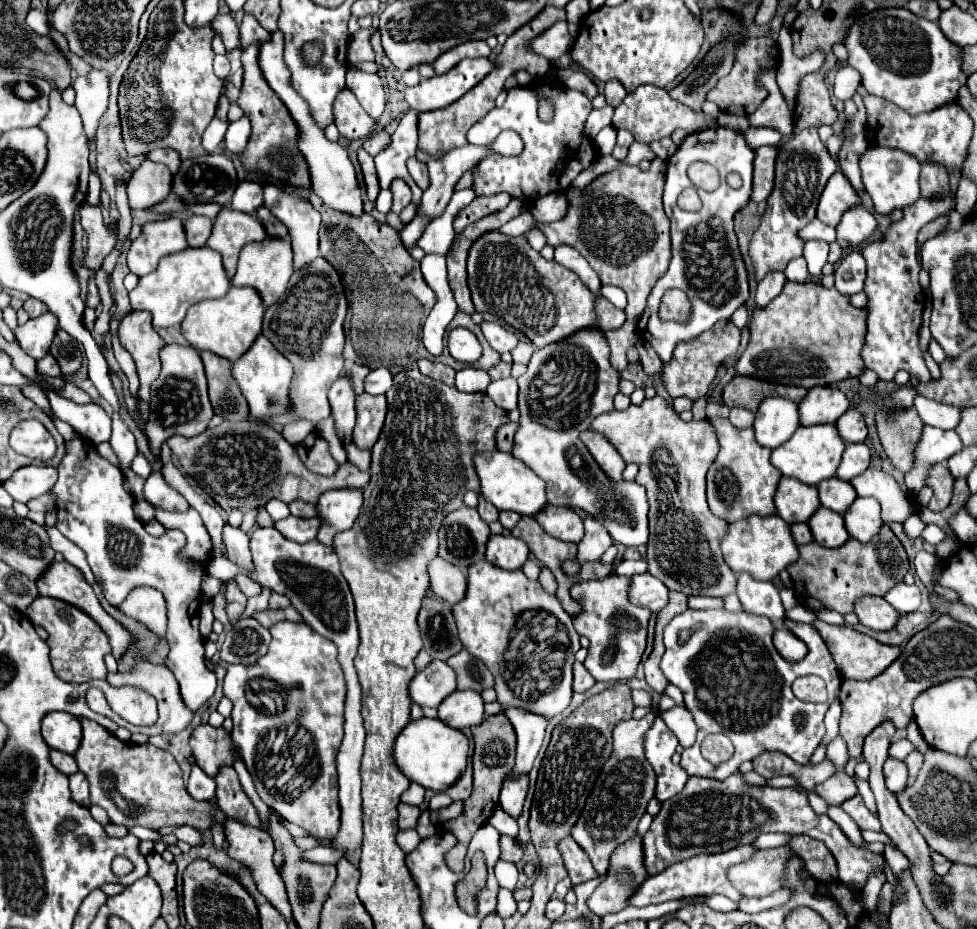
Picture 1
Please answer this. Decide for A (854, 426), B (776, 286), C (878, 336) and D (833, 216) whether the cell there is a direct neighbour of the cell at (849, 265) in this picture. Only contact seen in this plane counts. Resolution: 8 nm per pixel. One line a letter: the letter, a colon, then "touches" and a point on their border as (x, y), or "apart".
A: apart
B: apart
C: touches (865, 268)
D: apart

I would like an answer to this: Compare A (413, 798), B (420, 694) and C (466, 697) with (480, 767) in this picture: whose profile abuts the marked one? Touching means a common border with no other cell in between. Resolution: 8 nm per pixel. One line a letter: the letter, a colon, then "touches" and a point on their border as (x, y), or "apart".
A: apart
B: apart
C: touches (479, 723)

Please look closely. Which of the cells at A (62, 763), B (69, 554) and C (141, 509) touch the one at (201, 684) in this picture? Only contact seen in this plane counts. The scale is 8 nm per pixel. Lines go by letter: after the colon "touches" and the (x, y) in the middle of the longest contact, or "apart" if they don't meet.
A: apart
B: touches (80, 549)
C: touches (134, 513)

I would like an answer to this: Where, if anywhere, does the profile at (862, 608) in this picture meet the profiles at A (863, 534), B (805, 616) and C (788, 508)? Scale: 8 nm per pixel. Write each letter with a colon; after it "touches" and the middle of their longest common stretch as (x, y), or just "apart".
A: apart
B: apart
C: apart

